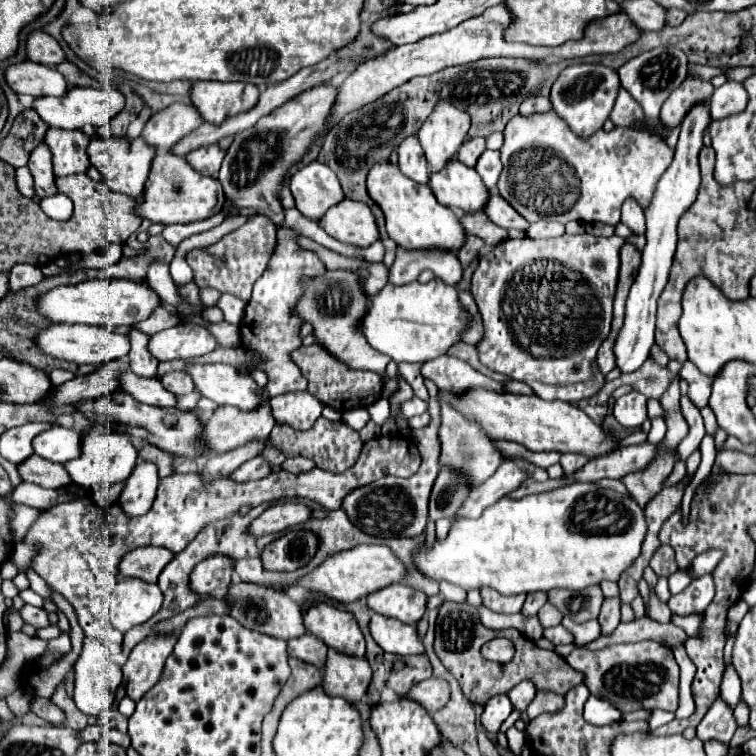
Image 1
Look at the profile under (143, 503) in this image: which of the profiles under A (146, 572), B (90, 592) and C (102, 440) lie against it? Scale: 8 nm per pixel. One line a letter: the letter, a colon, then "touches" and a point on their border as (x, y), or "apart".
A: apart
B: touches (145, 513)
C: touches (132, 472)

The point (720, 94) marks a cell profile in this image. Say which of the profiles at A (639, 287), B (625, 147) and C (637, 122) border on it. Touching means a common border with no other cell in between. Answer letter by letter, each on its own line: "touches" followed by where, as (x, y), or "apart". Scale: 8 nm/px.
A: touches (709, 112)
B: apart
C: apart

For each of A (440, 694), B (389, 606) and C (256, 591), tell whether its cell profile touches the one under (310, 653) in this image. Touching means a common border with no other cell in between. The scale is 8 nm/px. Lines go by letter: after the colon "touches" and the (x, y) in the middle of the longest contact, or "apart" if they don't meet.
A: apart
B: apart
C: touches (297, 636)

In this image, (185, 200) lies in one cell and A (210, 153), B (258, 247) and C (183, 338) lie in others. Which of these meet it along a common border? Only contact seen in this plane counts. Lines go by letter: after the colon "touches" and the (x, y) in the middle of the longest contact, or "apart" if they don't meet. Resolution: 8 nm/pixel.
A: touches (197, 170)
B: apart
C: apart

